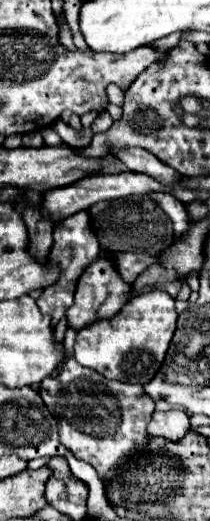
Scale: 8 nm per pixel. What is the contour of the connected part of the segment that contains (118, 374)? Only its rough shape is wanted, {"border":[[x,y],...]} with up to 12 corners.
{"border":[[166,291],[82,327],[74,359],[146,385],[176,331]]}

